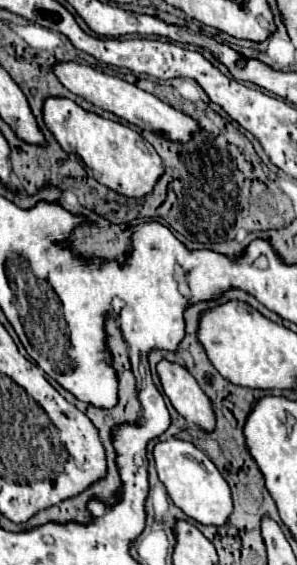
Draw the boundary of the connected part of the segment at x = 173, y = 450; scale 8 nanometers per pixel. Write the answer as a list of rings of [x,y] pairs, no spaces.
[[[169,439],[155,445],[155,465],[159,479],[167,487],[167,493],[171,501],[193,521],[201,525],[213,525],[221,527],[227,525],[231,513],[233,513],[233,497],[229,483],[219,473],[219,469],[213,465],[213,461],[199,451],[193,443],[181,441],[181,439]]]

